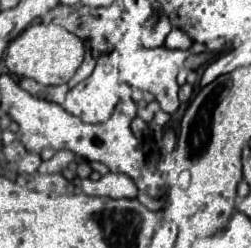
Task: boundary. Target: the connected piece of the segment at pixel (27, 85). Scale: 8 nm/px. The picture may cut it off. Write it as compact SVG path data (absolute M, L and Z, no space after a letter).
M21 78L19 86L23 90L27 90L29 94L37 96L37 98L43 98L43 100L49 100L49 102L55 102L55 104L63 104L65 102L65 96L69 92L67 84L59 84L59 86L43 86L35 80L29 80L29 78Z

